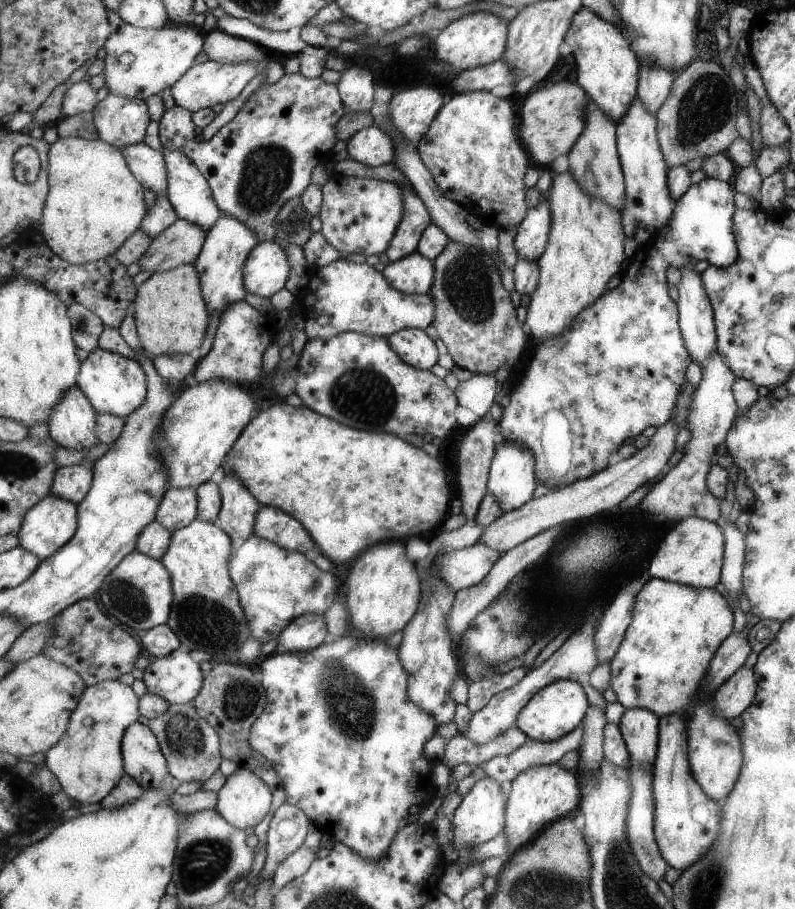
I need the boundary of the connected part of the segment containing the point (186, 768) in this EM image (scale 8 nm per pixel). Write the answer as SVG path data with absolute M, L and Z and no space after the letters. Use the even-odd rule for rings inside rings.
M189 703L171 704L160 716L149 719L146 726L155 736L166 768L176 784L191 781L204 783L218 770L222 760L218 735L197 716L195 708Z

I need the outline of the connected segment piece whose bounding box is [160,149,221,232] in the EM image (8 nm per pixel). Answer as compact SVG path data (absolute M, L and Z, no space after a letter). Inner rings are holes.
M160 149L163 154L164 164L167 167L167 192L166 198L169 200L175 215L178 219L184 219L192 224L197 224L208 232L209 228L220 219L219 206L216 205L212 190L209 189L208 182L205 181L200 170L188 160L184 152L174 149Z

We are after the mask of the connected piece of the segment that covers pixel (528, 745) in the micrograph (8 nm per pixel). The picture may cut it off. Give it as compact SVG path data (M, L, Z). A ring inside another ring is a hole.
M583 726L575 727L567 735L560 736L557 740L539 742L528 739L517 750L508 755L497 755L489 760L478 764L479 768L488 777L497 782L508 781L509 783L519 776L523 770L531 766L541 766L557 763L558 760L569 750L581 747Z

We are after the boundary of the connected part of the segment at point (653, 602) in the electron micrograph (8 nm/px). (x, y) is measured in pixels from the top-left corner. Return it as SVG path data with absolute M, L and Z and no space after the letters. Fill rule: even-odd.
M650 578L639 589L635 604L631 608L631 620L625 630L623 640L610 660L610 686L616 701L625 709L644 708L659 718L672 715L673 712L685 712L689 716L688 724L688 762L693 777L709 797L722 802L737 781L743 766L742 746L737 730L725 718L721 718L711 701L698 695L701 683L712 662L713 655L731 630L731 610L727 608L723 596L714 588L693 588L689 585L673 583L669 580Z

